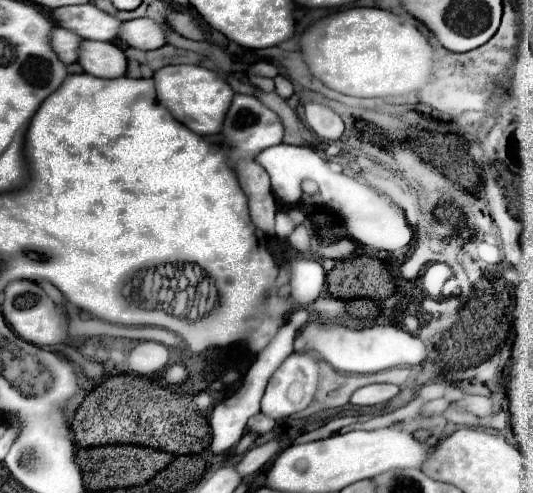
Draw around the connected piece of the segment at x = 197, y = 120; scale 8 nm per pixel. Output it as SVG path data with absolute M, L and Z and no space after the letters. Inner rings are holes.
M164 66L154 72L154 86L158 102L170 110L170 114L186 128L200 136L214 136L222 128L226 110L230 108L232 88L216 72L202 66Z

